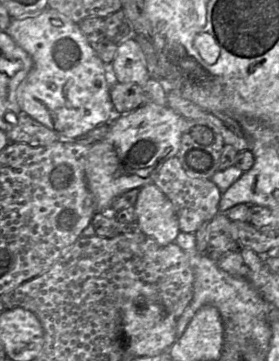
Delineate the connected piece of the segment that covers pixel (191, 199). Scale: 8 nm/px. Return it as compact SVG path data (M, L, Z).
M184 118L180 149L176 156L162 164L153 181L171 201L182 232L195 233L203 223L210 222L220 212L222 193L211 178L218 171L224 145L224 139L215 126L203 119Z

